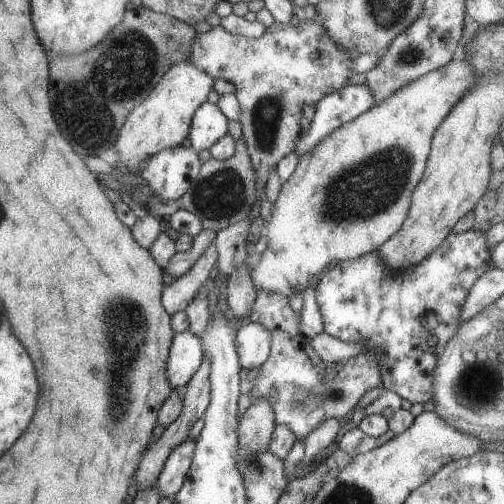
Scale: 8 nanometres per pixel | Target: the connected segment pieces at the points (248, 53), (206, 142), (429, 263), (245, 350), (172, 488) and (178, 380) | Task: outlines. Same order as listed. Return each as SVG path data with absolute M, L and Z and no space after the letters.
M317 18L299 21L297 26L273 21L261 36L255 38L229 34L220 25L194 38L191 54L194 65L213 80L223 78L235 88L234 94L240 106L241 140L255 173L256 197L247 216L218 230L212 242L217 251L217 272L223 282L247 258L247 230L253 219L259 216L259 199L269 170L294 150L300 136L302 106L313 106L327 93L343 87L347 79L354 75L349 66L357 55L357 51L338 47Z
M215 103L200 104L193 113L187 136L192 149L197 153L215 144L227 133L227 120Z
M467 229L462 233L449 233L421 262L416 262L416 265L411 265L404 271L395 271L390 273L389 269L386 269L386 264L382 261L377 251L371 251L353 260L341 261L334 263L327 270L323 270L320 275L320 279L314 287L314 297L317 303L324 327L322 332L327 333L333 338L345 341L348 343L355 343L361 345L359 353L376 353L378 355L378 369L380 372L380 387L382 390L391 391L398 394L399 397L405 398L411 404L415 402L427 402L432 400L432 380L433 369L437 362L438 356L442 353L446 342L456 335L457 329L461 322L458 322L458 310L463 304L463 301L468 295L469 289L473 286L473 283L489 269L493 268L490 259L490 250L485 243L484 231L478 231L475 229Z
M245 323L235 337L236 353L241 371L247 372L261 366L270 351L269 331L259 323Z
M188 438L181 441L165 459L163 468L155 482L160 498L173 496L181 488L192 461L194 442L195 439Z
M188 330L174 333L169 347L165 376L171 389L186 386L203 358L203 348L198 336Z

